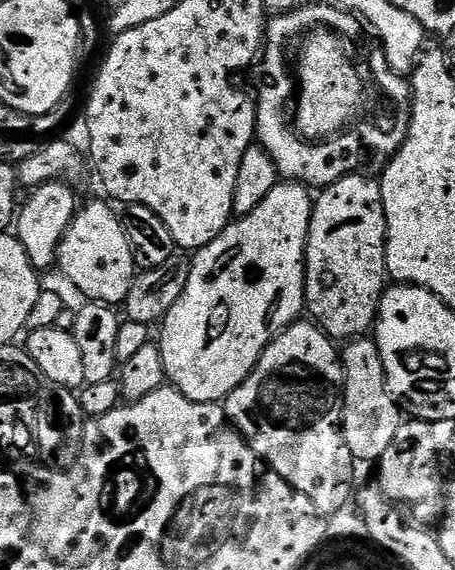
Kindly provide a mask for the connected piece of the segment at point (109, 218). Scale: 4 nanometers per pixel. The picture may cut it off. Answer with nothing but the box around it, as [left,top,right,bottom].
[58,200,137,306]

